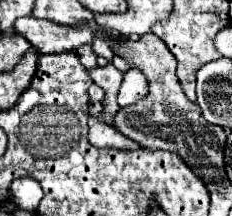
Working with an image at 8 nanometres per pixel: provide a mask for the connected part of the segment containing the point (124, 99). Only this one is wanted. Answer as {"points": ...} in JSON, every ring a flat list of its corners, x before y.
{"points":[[138,68,132,69,132,76,129,76,129,83,122,83,119,89,119,96,117,96,117,102,119,106,129,106,137,100,141,100,145,94,148,94,149,87,147,79,144,74]]}

